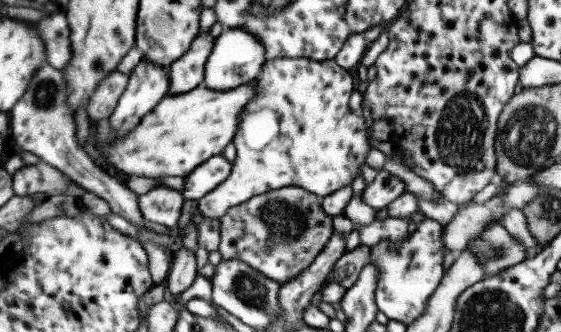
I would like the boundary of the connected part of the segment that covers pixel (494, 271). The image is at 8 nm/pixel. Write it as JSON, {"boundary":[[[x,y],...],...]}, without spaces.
{"boundary":[[[502,221],[489,225],[481,235],[471,239],[467,250],[479,258],[485,268],[485,277],[497,276],[503,270],[532,258],[529,249],[511,237]]]}

